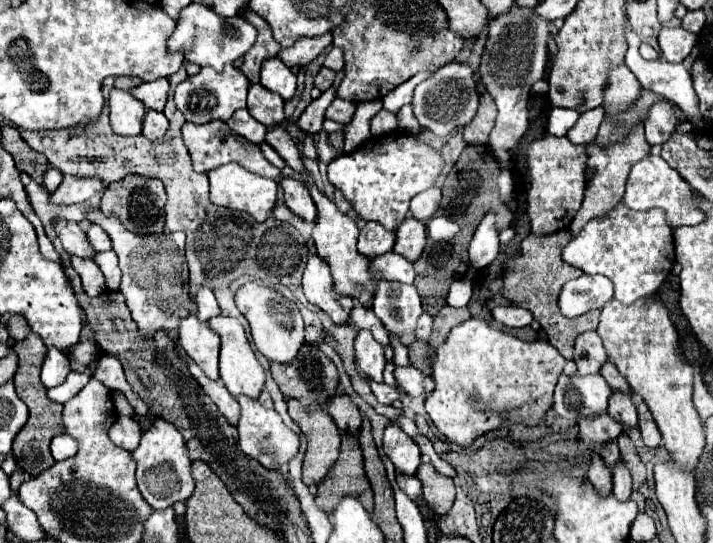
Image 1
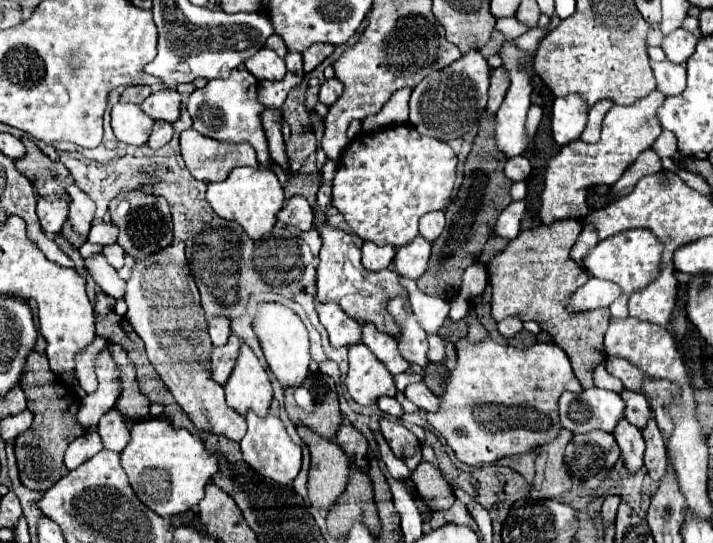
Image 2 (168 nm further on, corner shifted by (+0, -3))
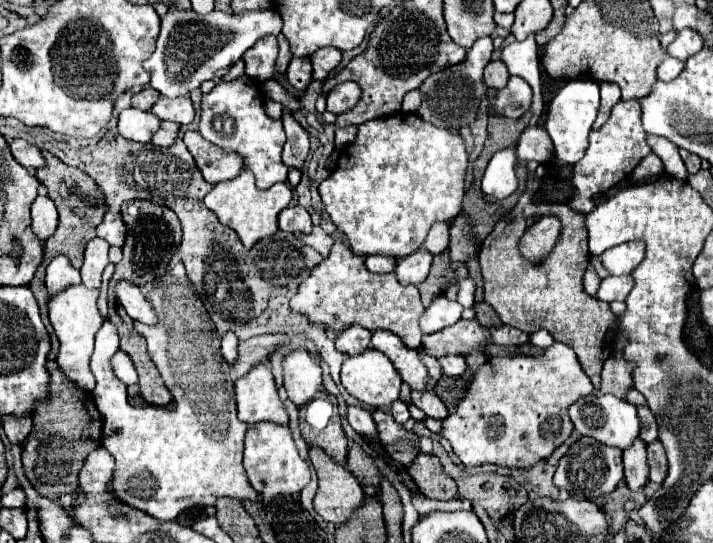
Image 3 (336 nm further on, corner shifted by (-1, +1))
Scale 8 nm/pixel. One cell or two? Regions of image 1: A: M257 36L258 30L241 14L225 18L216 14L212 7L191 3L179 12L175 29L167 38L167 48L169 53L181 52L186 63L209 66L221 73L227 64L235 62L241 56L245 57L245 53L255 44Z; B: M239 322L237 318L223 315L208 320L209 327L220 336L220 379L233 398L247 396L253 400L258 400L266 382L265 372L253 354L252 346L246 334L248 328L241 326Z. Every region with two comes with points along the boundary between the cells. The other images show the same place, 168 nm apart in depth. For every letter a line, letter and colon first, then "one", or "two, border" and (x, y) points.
A: one
B: one

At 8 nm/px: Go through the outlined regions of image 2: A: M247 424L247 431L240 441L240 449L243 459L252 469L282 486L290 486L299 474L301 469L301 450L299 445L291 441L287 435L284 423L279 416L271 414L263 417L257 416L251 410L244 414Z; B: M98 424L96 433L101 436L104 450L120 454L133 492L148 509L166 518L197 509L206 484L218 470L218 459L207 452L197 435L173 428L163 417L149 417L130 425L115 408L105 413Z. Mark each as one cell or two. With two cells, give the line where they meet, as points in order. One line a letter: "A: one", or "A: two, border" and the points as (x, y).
A: one
B: two, border (130, 425), (130, 440), (120, 453)

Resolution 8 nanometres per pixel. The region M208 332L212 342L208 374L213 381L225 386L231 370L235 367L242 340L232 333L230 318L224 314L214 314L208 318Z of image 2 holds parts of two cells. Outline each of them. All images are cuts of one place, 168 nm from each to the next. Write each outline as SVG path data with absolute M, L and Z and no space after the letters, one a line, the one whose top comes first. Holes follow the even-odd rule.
M214 314L214 316L208 318L208 332L212 345L225 345L232 333L230 318L224 316L224 314Z
M231 333L225 345L211 346L207 370L210 378L221 386L225 386L231 370L235 367L241 342L242 340L239 340L237 335Z

